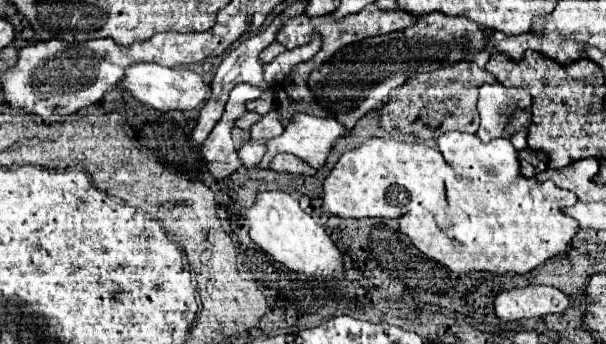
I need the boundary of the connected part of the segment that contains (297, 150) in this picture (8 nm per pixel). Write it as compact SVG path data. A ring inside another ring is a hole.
M299 113L295 117L295 121L303 121L303 123L289 123L285 127L283 133L267 142L267 152L261 162L256 166L259 169L269 167L271 160L278 153L288 153L297 155L304 161L309 161L315 169L321 169L327 161L327 155L331 151L331 147L335 145L335 141L343 135L347 135L345 127L341 127L333 117L321 117L321 115L307 115L307 113ZM303 143L303 145L301 145Z

